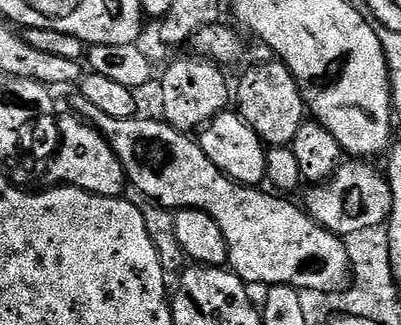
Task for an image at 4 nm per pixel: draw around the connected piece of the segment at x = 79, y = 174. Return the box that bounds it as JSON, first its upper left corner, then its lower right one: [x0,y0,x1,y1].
[50,112,128,197]

